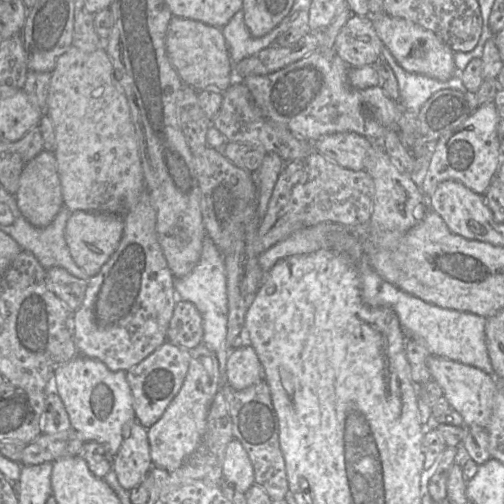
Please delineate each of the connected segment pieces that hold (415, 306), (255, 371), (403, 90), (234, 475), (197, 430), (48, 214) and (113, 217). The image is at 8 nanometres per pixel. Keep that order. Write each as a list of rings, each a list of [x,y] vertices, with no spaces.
[[[362,242],[362,253],[360,259],[355,259],[355,266],[360,275],[361,281],[361,297],[363,302],[370,307],[388,307],[391,308],[398,316],[400,325],[407,338],[414,339],[426,347],[430,355],[444,357],[463,364],[474,366],[481,369],[485,373],[495,376],[492,367],[485,338],[486,318],[472,313],[456,311],[452,309],[441,308],[433,304],[424,302],[423,300],[412,296],[393,284],[384,280],[372,267],[368,255],[364,252],[364,243]]]
[[[252,346],[232,349],[229,353],[225,382],[235,390],[243,390],[262,380],[262,364]]]
[[[383,47],[381,55],[397,78],[401,96],[400,105],[403,109],[418,112],[432,95],[443,89],[453,89],[462,92],[470,105],[474,109],[478,109],[477,94],[469,92],[465,88],[461,79],[462,72],[456,73],[447,81],[440,81],[426,75],[406,71],[398,64],[386,47]]]
[[[233,438],[227,445],[223,462],[223,477],[242,492],[255,484],[254,468],[241,442]]]
[[[203,343],[189,350],[190,365],[184,383],[162,417],[147,429],[152,467],[178,469],[198,446],[207,426],[212,401],[223,381],[216,354]]]
[[[43,150],[24,167],[19,179],[16,202],[21,214],[34,227],[47,227],[53,222],[64,206],[54,153]]]
[[[75,211],[70,214],[65,228],[65,239],[70,254],[90,277],[96,275],[117,250],[124,230],[124,215]]]

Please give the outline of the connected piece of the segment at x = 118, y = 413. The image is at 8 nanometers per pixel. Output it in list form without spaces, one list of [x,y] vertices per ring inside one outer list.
[[[78,353],[67,363],[58,365],[54,370],[53,390],[60,397],[68,414],[71,429],[77,431],[85,442],[101,444],[111,456],[115,456],[123,442],[129,436],[129,426],[135,419],[133,398],[126,372],[111,371],[101,361]]]

